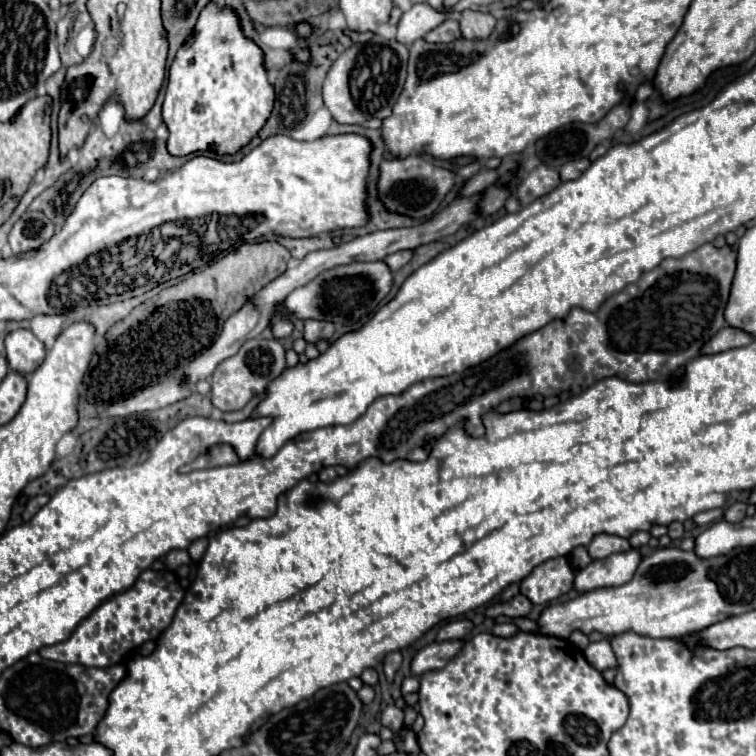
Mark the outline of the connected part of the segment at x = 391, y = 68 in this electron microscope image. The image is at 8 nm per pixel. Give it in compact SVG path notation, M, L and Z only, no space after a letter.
M374 36L366 44L352 44L328 70L324 80L324 104L340 124L362 124L370 118L386 118L398 100L406 80L408 48L396 40Z

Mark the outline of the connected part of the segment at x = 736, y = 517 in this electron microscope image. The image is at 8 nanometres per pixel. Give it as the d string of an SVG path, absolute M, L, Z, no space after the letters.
M734 502L724 514L724 518L728 522L740 522L744 516L746 516L746 504L744 502Z

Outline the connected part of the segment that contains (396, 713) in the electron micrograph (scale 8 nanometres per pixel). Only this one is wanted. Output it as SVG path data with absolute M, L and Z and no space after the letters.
M386 706L382 710L382 726L390 728L390 730L400 730L400 726L404 724L404 712L396 706Z

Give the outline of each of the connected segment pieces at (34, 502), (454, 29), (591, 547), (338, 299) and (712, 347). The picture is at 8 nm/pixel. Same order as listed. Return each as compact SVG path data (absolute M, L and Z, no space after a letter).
M40 494L40 496L34 496L32 500L28 500L28 504L26 504L26 508L24 508L24 512L22 512L22 518L24 520L30 520L46 502L48 502L48 494Z
M452 18L442 22L440 26L436 26L424 36L426 42L454 42L456 38L460 38L460 28L458 28L458 22Z
M598 534L590 544L588 544L588 554L594 558L594 560L600 560L600 558L606 558L610 554L616 554L616 552L626 552L630 550L632 546L628 544L626 538L620 538L620 536L612 536L612 534Z
M384 260L378 262L350 262L346 266L336 266L318 274L306 286L292 290L286 304L286 314L294 320L320 320L320 322L334 322L336 328L344 326L348 330L356 330L364 326L374 312L386 304L386 298L392 290L394 274L386 266Z
M724 326L710 342L706 342L706 346L702 348L702 354L716 354L738 346L748 346L750 342L754 342L752 334L746 334L744 330L738 330L732 326Z

